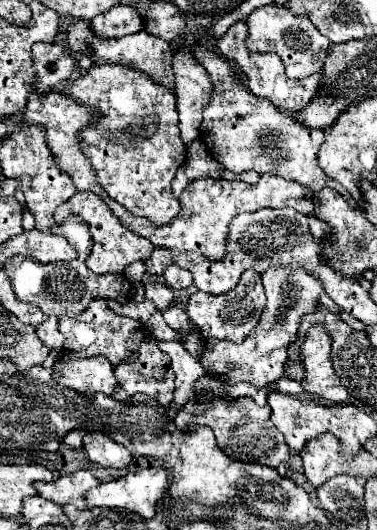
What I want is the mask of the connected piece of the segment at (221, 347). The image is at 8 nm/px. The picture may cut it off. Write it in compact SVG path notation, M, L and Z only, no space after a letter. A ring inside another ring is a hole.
M287 266L287 268L269 268L263 276L263 288L267 294L267 304L261 314L261 320L257 328L253 330L255 346L247 346L247 340L243 344L233 342L217 342L213 346L207 346L203 350L203 356L199 362L209 374L227 378L231 384L237 382L249 382L255 388L263 388L269 382L275 382L283 376L283 364L287 360L287 346L295 340L301 316L307 312L313 312L317 308L319 294L323 294L321 282L309 276L303 268Z

